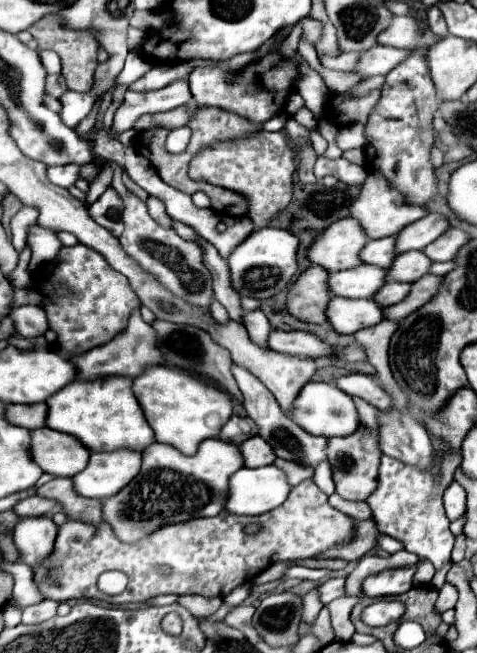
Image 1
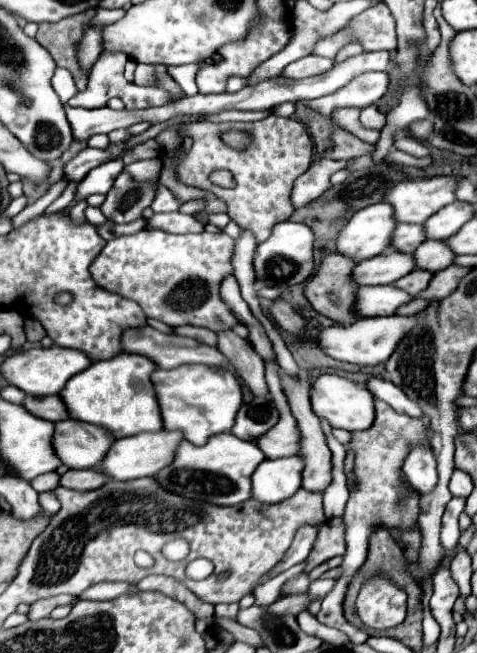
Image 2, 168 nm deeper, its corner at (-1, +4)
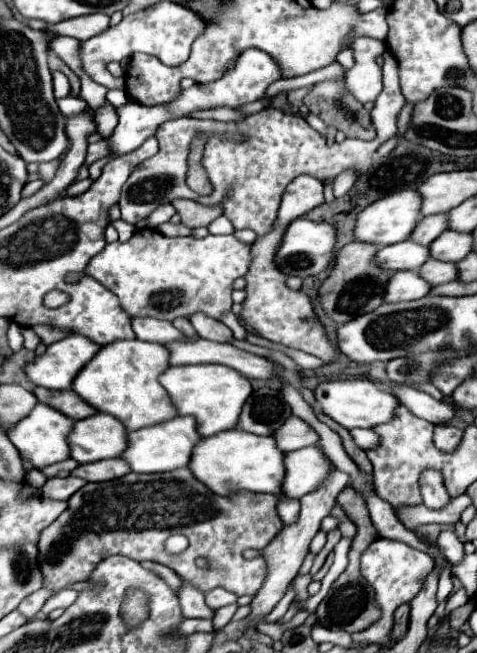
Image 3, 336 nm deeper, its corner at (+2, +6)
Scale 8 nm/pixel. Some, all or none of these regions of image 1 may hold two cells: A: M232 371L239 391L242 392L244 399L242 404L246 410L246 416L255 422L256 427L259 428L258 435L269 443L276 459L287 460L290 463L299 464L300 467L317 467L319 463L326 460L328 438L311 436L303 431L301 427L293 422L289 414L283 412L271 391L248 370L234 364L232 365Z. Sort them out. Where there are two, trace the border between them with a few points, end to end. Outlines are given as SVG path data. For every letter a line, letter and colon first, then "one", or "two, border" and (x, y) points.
A: one

